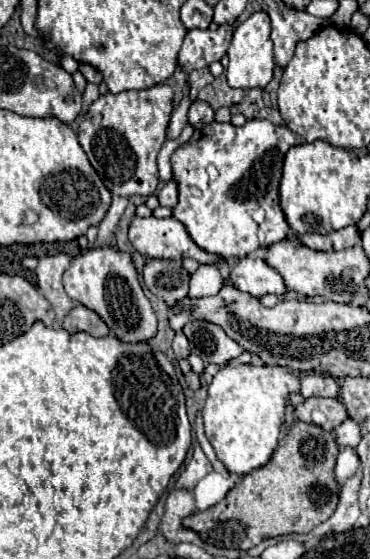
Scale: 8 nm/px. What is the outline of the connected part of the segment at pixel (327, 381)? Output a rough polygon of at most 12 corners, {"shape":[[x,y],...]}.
{"shape":[[306,375],[302,397],[338,397],[332,377]]}

